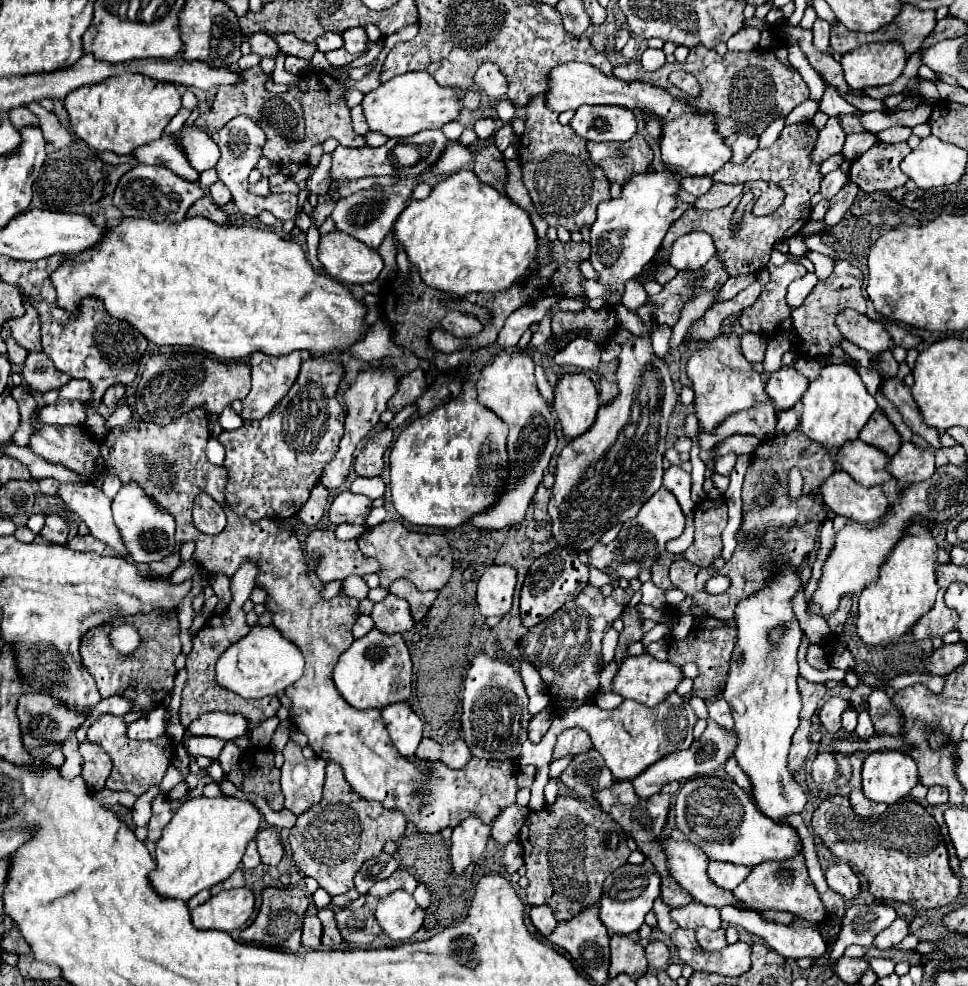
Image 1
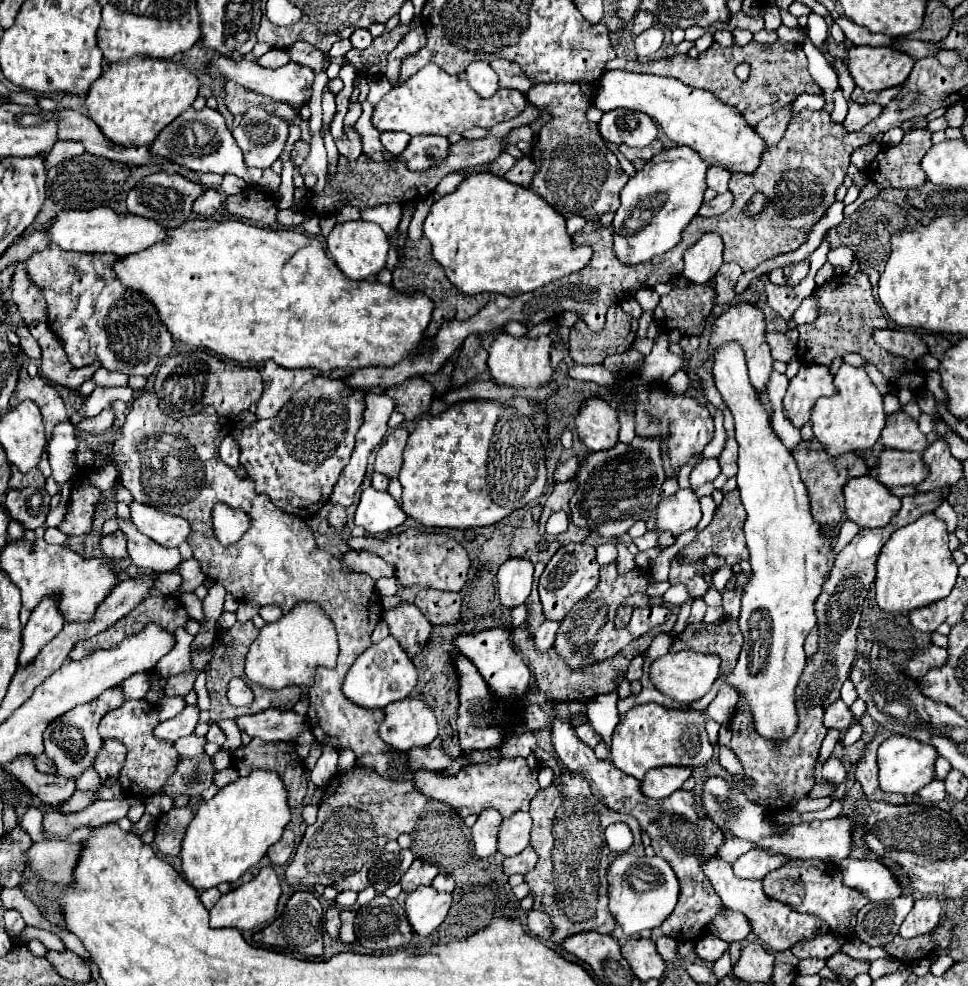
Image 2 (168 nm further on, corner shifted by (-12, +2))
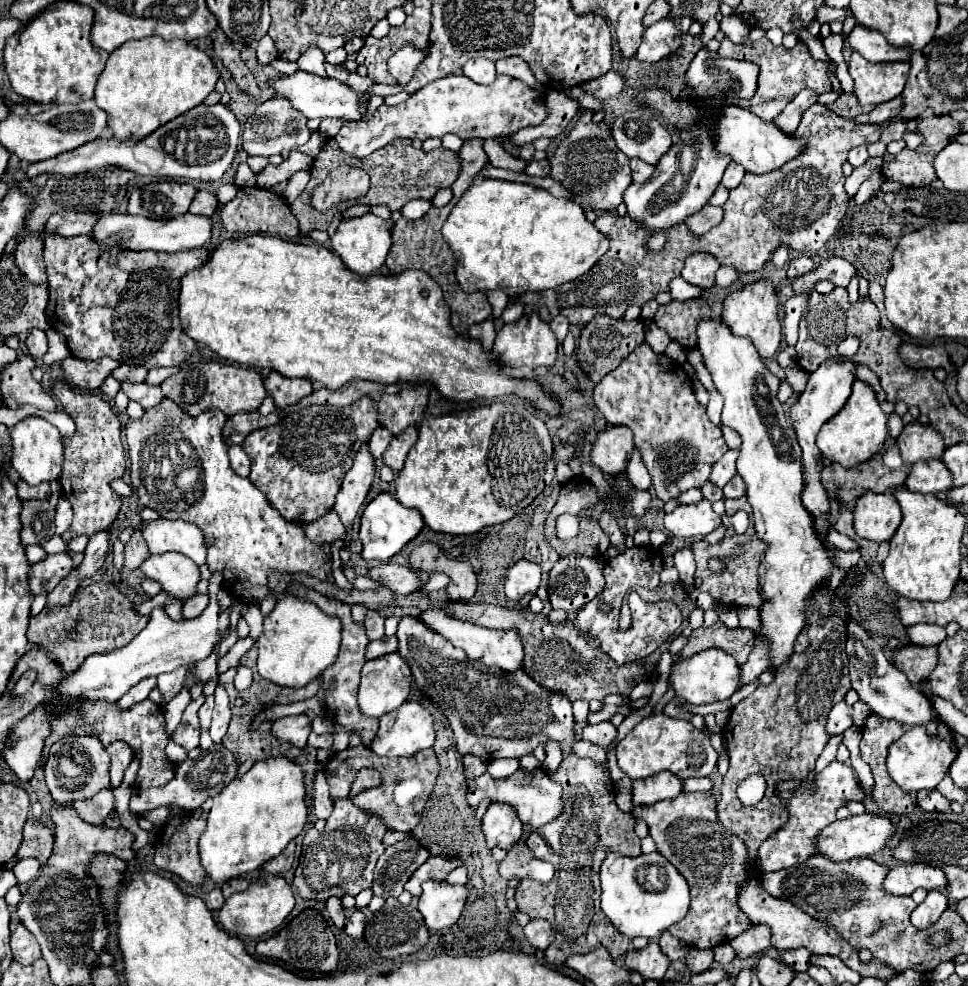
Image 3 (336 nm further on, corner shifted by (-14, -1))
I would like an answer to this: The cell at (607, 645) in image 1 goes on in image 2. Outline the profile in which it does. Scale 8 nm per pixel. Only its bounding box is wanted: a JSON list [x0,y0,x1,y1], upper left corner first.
[586,675,625,743]

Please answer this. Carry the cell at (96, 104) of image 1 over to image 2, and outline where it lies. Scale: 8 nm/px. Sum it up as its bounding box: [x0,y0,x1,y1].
[86,57,198,147]

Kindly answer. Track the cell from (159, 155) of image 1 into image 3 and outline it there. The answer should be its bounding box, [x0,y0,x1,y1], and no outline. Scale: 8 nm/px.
[234,162,255,187]

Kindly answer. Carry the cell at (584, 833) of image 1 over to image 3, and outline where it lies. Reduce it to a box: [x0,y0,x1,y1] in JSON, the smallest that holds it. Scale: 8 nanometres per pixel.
[514,756,642,968]

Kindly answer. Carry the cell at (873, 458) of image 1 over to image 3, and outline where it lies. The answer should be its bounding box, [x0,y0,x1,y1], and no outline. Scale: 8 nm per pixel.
[904,460,952,494]

